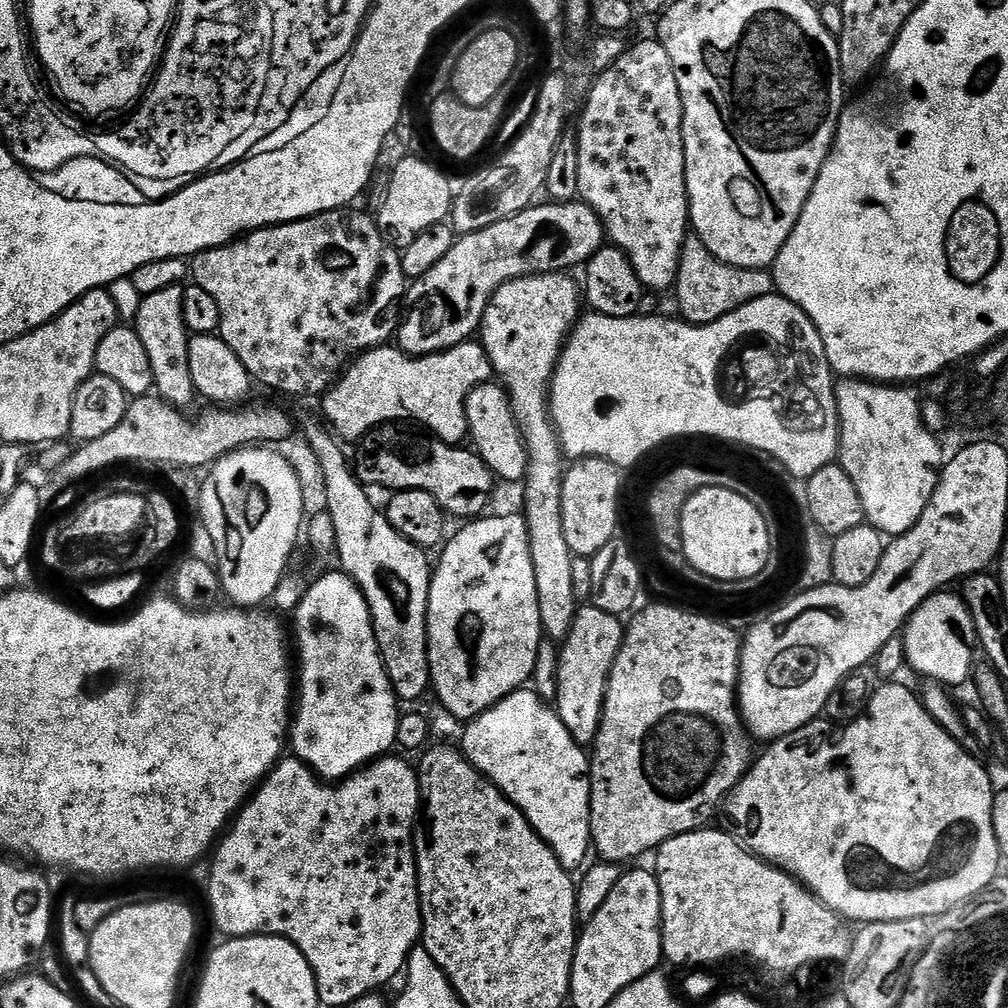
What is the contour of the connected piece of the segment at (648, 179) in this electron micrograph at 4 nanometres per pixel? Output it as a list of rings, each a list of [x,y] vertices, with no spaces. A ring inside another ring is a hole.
[[[659,39],[640,40],[633,48],[632,45],[625,47],[624,53],[593,80],[596,81],[588,92],[588,101],[580,116],[580,128],[576,132],[579,199],[589,205],[581,202],[536,202],[502,222],[494,222],[494,226],[486,226],[486,230],[460,236],[450,246],[442,262],[411,281],[406,292],[408,313],[405,316],[403,313],[398,328],[400,351],[409,356],[433,356],[436,352],[471,341],[477,335],[492,295],[507,280],[519,280],[522,276],[547,276],[550,272],[564,274],[572,270],[568,268],[579,269],[587,265],[588,260],[605,247],[604,228],[612,239],[609,241],[622,249],[626,258],[630,258],[645,289],[664,294],[667,288],[669,291],[675,285],[684,239],[690,234],[690,221],[684,173],[682,94],[678,90],[678,78],[674,78],[670,54],[666,54],[666,46],[662,46]],[[607,116],[608,128],[596,128],[596,119],[604,120]]]

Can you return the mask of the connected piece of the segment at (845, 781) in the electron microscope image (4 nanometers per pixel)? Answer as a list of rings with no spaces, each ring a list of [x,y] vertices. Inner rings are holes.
[[[901,682],[881,683],[873,695],[867,700],[866,707],[860,715],[845,727],[848,729],[841,734],[840,740],[834,741],[833,744],[824,744],[820,748],[820,728],[818,726],[819,723],[816,722],[810,723],[804,728],[799,728],[796,732],[791,732],[789,736],[783,736],[781,740],[771,741],[771,743],[765,747],[768,749],[766,749],[761,756],[759,753],[758,759],[751,765],[749,772],[740,779],[738,786],[729,794],[727,800],[725,800],[722,805],[723,815],[728,815],[728,824],[726,824],[727,831],[731,832],[732,835],[736,837],[736,841],[739,842],[747,852],[751,852],[752,855],[758,857],[759,860],[765,860],[768,864],[776,865],[777,868],[782,869],[782,871],[788,873],[789,876],[800,881],[800,883],[803,884],[808,891],[815,894],[827,908],[834,910],[837,916],[843,918],[845,921],[857,920],[855,923],[860,926],[873,924],[874,922],[894,922],[895,920],[905,920],[906,918],[918,918],[919,916],[925,918],[941,916],[943,912],[948,912],[951,908],[958,908],[960,905],[968,903],[969,900],[975,898],[982,890],[986,890],[986,886],[990,886],[990,882],[996,879],[998,873],[1001,871],[1000,863],[1002,863],[1002,857],[998,850],[998,838],[994,838],[994,822],[992,821],[994,780],[991,780],[991,778],[988,777],[988,772],[983,768],[983,763],[981,763],[979,759],[961,758],[962,760],[928,760],[929,714],[924,709],[921,697],[917,695],[916,692],[915,694],[912,693],[906,685],[900,683]]]

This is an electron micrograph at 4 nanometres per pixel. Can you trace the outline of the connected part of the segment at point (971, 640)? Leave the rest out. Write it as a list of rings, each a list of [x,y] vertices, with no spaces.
[[[941,590],[935,592],[930,598],[926,598],[922,602],[922,606],[918,606],[918,610],[914,610],[914,614],[908,620],[907,624],[904,625],[902,629],[902,639],[904,641],[904,659],[906,661],[907,667],[909,669],[913,668],[914,671],[917,672],[920,676],[925,676],[925,681],[935,682],[939,685],[947,686],[949,689],[954,690],[954,688],[958,687],[959,684],[964,684],[973,679],[974,676],[974,667],[972,668],[972,663],[975,662],[976,656],[972,653],[972,647],[975,649],[977,647],[978,641],[976,639],[976,627],[974,626],[974,618],[970,614],[970,610],[968,609],[967,604],[964,602],[963,595],[957,594],[956,596],[952,593],[952,590]]]

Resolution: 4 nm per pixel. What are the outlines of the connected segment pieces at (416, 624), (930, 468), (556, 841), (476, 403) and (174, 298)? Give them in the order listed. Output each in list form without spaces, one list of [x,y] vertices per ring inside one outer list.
[[[317,420],[305,422],[304,436],[308,439],[308,448],[320,467],[321,478],[324,479],[324,500],[328,503],[326,511],[330,522],[334,522],[335,555],[340,556],[339,567],[360,587],[360,593],[366,598],[380,657],[386,666],[386,674],[396,692],[397,701],[416,700],[419,696],[429,695],[432,683],[428,665],[428,599],[433,569],[430,567],[430,560],[428,564],[429,553],[414,542],[402,538],[402,534],[398,534],[398,530],[390,526],[387,515],[372,505],[372,500],[368,497],[369,489],[357,479],[350,456],[340,449],[341,441]]]
[[[855,378],[841,379],[836,385],[836,405],[840,419],[838,462],[846,474],[850,474],[858,489],[865,521],[888,538],[906,534],[915,526],[918,518],[922,518],[946,463],[946,455],[936,441],[939,440],[937,433],[924,425],[921,397],[916,397],[912,391],[908,386],[878,384]]]
[[[533,690],[512,692],[475,720],[467,721],[465,728],[468,729],[464,732],[463,755],[526,817],[533,830],[548,843],[550,850],[554,850],[567,872],[583,869],[584,859],[588,852],[590,856],[592,848],[590,756],[582,745],[570,738],[570,730],[566,730],[555,707],[545,703]]]
[[[489,382],[480,384],[466,398],[466,422],[468,423],[468,436],[471,447],[476,455],[482,458],[482,462],[487,466],[497,481],[521,480],[528,472],[528,451],[524,445],[524,436],[520,432],[518,422],[512,413],[512,404],[508,401],[508,393],[504,391],[499,383]]]
[[[179,284],[166,286],[166,290],[143,297],[138,306],[134,327],[138,338],[142,338],[142,347],[146,349],[146,358],[150,358],[150,374],[155,395],[173,404],[175,408],[188,410],[198,400],[194,378],[190,378],[190,358],[188,342],[190,333],[182,318],[182,294],[184,288]]]

